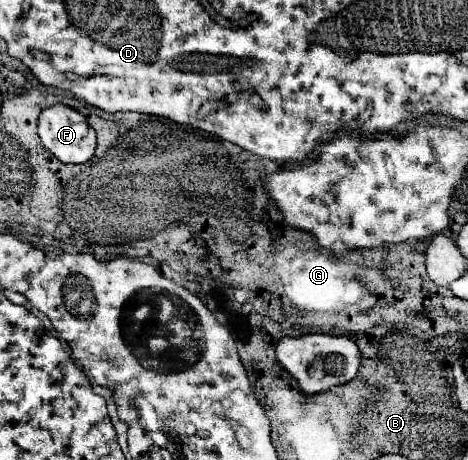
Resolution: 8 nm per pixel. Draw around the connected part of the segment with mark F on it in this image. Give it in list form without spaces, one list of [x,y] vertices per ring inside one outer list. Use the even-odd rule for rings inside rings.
[[[64,104],[42,110],[38,136],[48,152],[60,162],[82,164],[94,156],[96,132],[88,126],[86,116]]]

